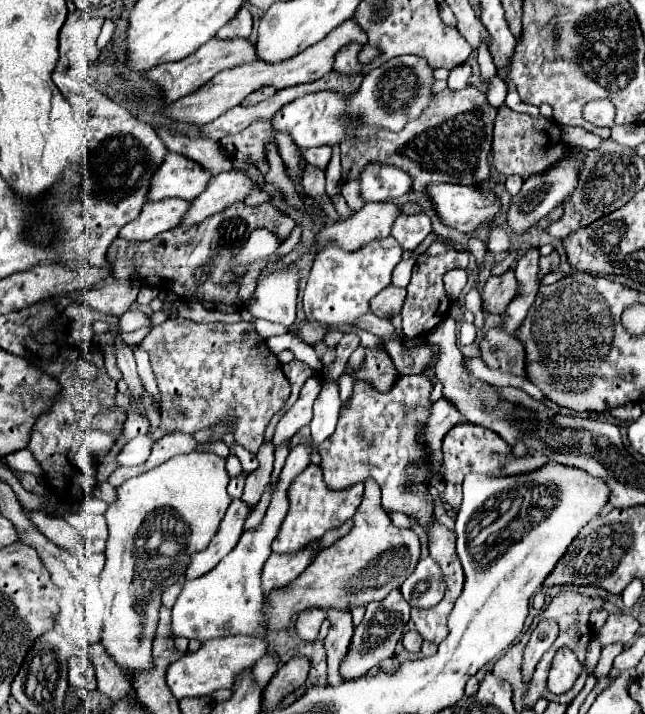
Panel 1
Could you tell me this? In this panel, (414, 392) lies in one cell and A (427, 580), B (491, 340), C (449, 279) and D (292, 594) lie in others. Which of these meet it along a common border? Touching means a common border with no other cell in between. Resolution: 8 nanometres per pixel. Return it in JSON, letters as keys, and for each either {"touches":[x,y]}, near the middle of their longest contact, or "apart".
{"A":{"touches":[446,585]},"B":"apart","C":"apart","D":{"touches":[380,491]}}

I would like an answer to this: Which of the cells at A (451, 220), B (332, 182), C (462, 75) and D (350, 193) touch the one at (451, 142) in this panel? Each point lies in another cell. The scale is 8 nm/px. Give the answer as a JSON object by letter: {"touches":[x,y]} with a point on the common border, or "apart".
{"A":{"touches":[468,185]},"B":{"touches":[340,163]},"C":{"touches":[457,88]},"D":{"touches":[351,179]}}

